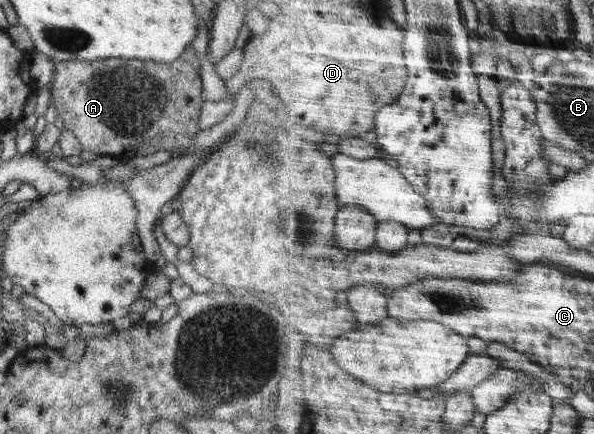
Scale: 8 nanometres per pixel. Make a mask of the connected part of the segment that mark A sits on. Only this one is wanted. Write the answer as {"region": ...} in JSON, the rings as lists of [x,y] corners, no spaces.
{"region":[[[192,44],[176,62],[152,63],[150,69],[138,71],[134,59],[99,59],[94,61],[58,61],[54,63],[50,83],[52,105],[64,121],[65,129],[78,139],[82,149],[94,155],[109,155],[126,160],[143,160],[146,155],[160,150],[193,149],[192,143],[201,132],[198,117],[204,103],[202,97],[201,64]]]}

